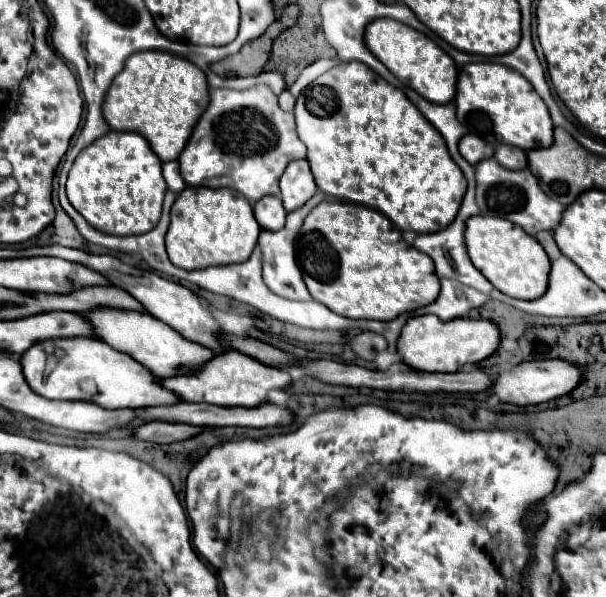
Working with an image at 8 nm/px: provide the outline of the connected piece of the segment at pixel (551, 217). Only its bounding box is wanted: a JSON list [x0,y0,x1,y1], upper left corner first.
[475,157,563,235]

